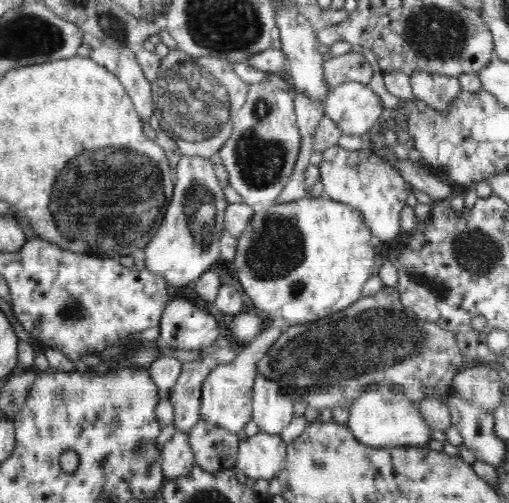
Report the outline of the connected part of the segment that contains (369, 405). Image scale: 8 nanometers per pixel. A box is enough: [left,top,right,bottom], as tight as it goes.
[346,383,432,448]

